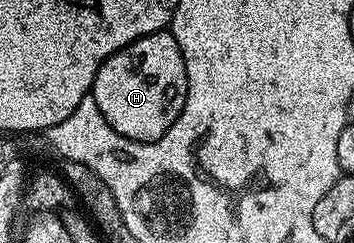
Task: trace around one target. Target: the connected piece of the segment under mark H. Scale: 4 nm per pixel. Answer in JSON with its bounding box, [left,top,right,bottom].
[91,31,188,141]

